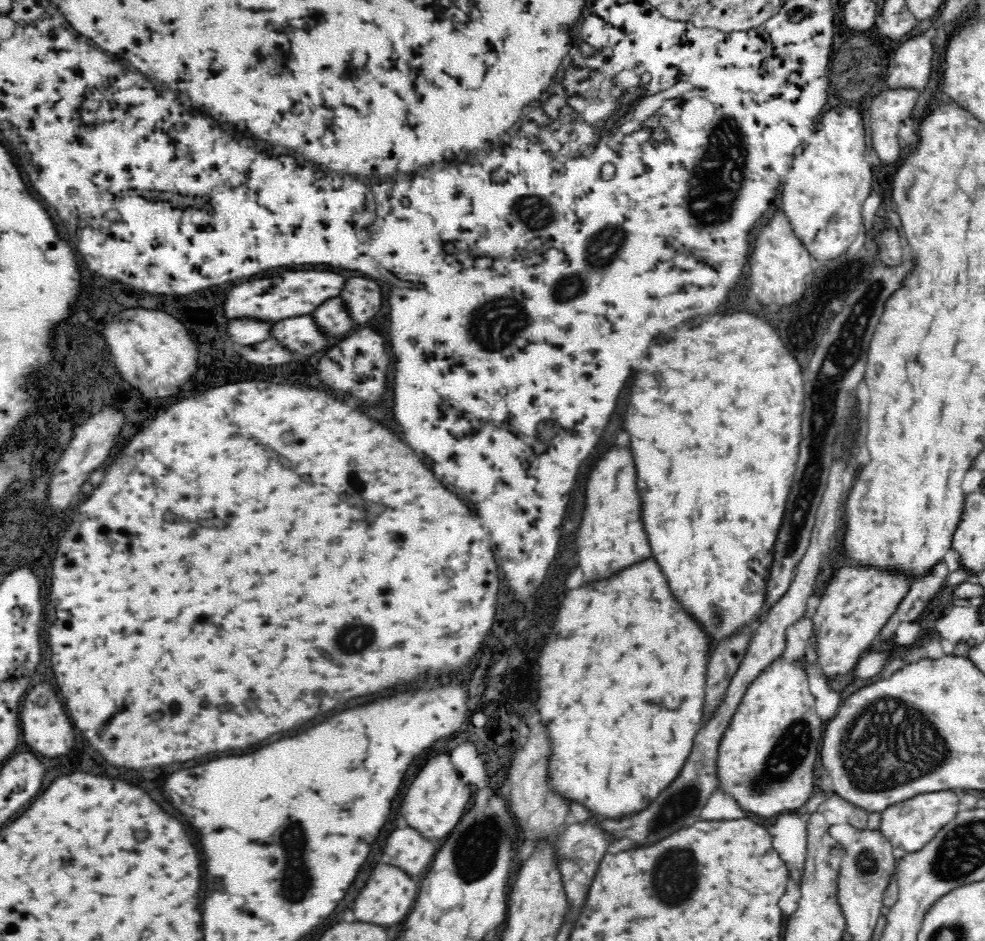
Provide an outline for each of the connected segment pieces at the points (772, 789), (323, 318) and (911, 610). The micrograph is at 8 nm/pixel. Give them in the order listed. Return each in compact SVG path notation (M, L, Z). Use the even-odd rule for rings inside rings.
M777 659L746 689L734 718L727 726L718 749L717 770L720 786L730 792L740 808L758 816L778 816L782 812L802 811L816 793L815 769L820 761L824 722L815 709L805 667L801 662Z
M334 297L316 307L312 314L312 319L318 327L318 331L326 337L329 346L344 338L346 332L350 332L354 323L352 317L348 315L344 303L340 297Z
M940 560L936 566L920 574L920 578L914 580L907 596L897 606L896 612L888 619L887 625L879 632L880 640L890 638L902 620L918 619L926 604L929 605L932 598L944 587L948 573L945 560Z

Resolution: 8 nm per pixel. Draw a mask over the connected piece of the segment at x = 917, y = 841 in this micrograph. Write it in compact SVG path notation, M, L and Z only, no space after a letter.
M942 790L932 794L920 794L916 798L896 803L883 810L879 830L894 846L913 853L926 846L941 828L954 820L956 812L958 812L958 798L954 792Z

